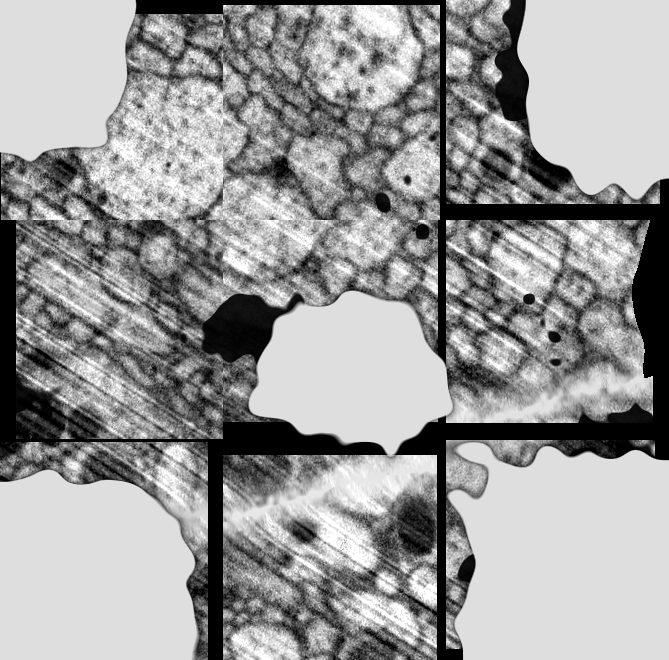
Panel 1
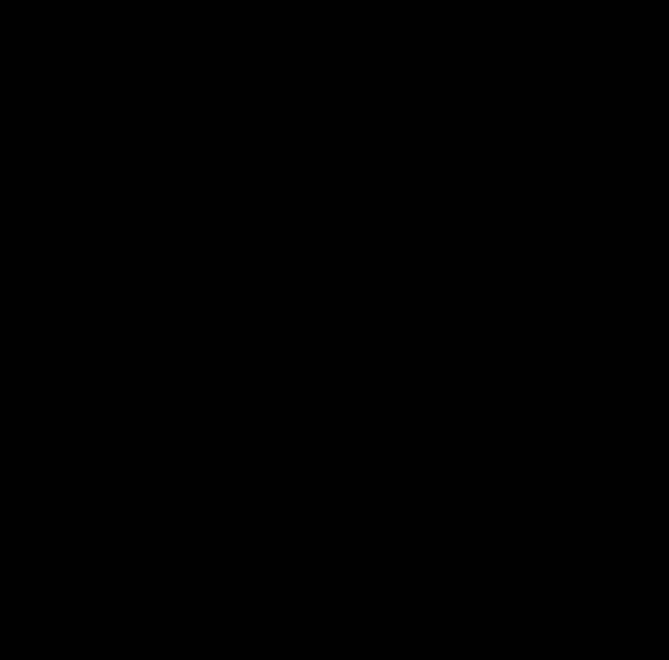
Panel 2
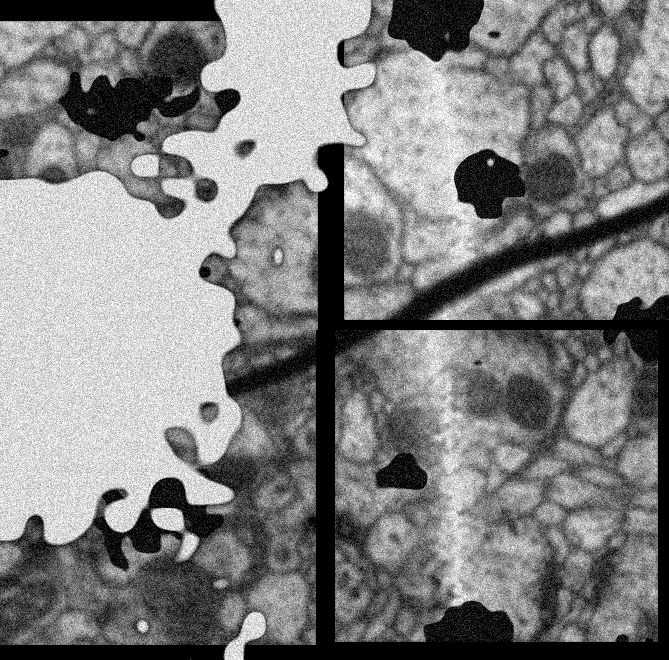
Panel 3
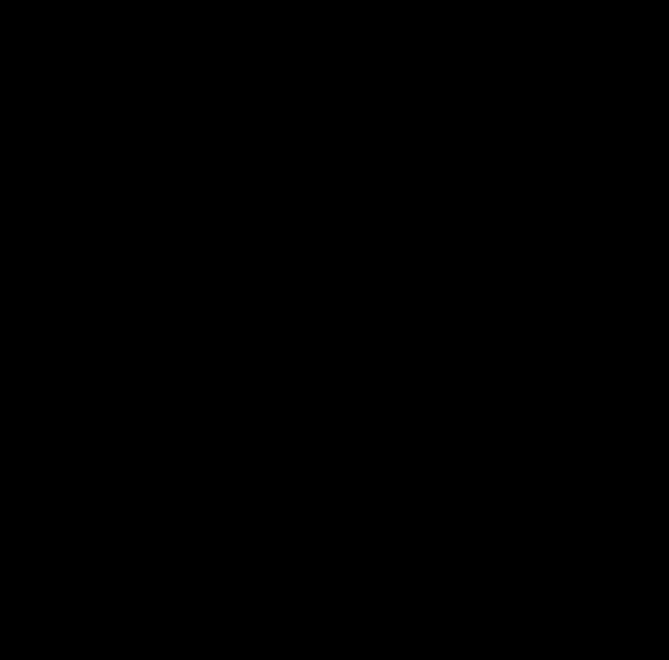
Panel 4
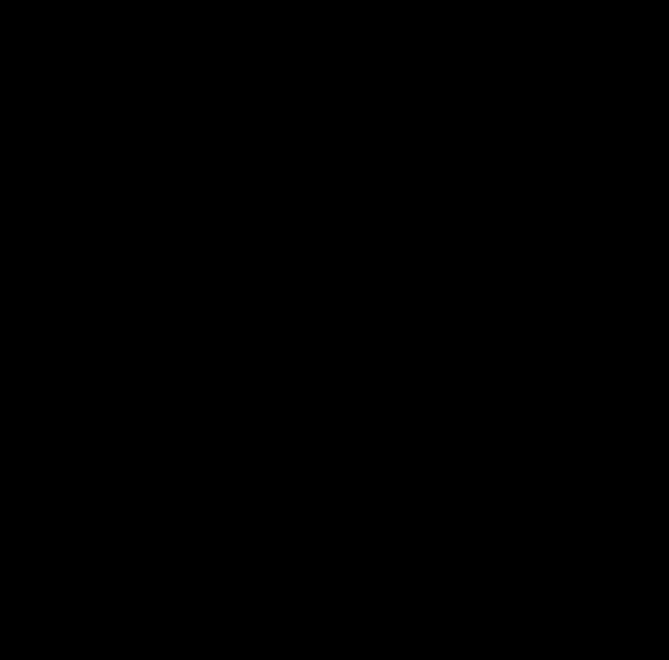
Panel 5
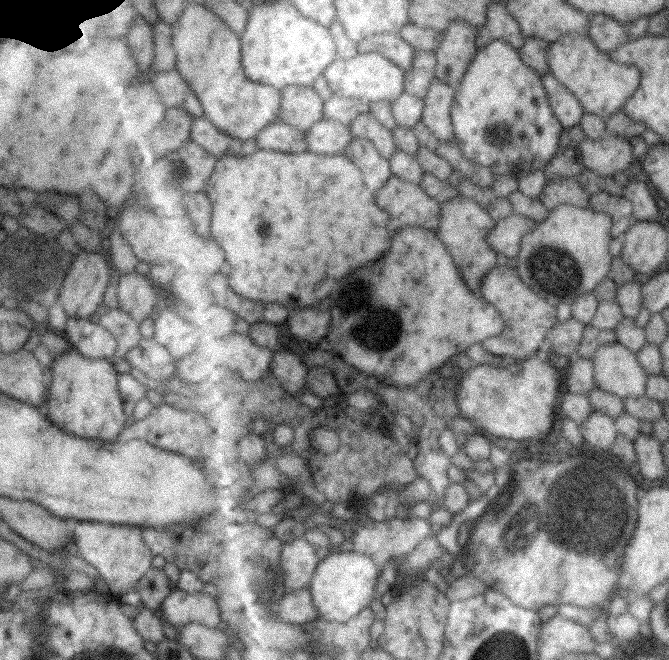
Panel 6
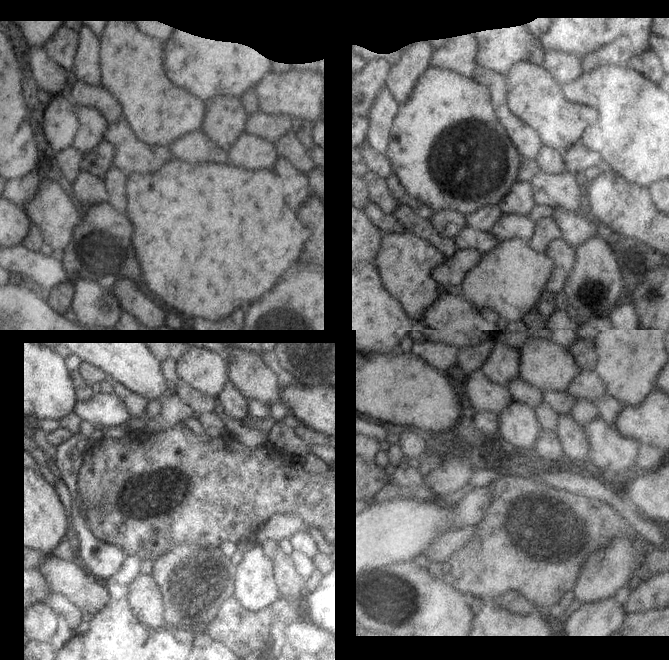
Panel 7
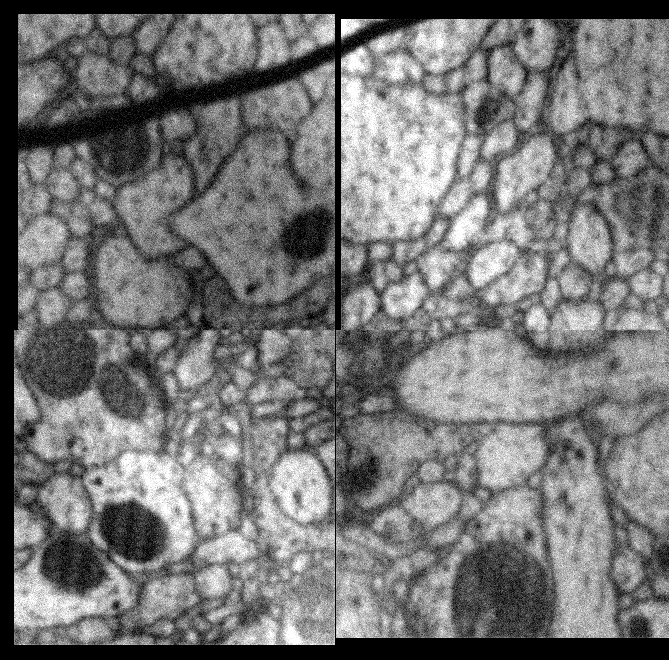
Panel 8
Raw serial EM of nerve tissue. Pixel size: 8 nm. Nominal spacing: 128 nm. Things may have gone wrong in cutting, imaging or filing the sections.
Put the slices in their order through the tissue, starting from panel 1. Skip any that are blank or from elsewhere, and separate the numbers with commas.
1, 3, 7, 6, 8

